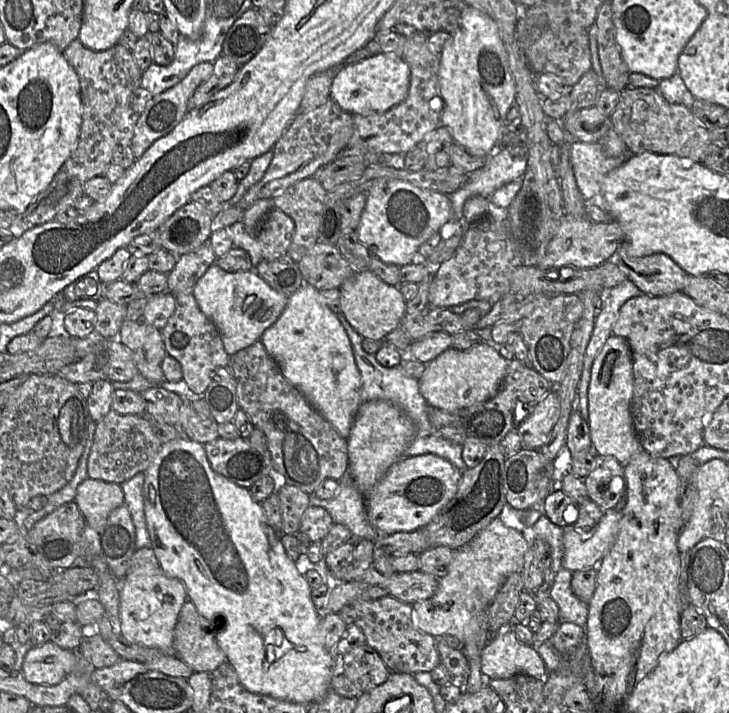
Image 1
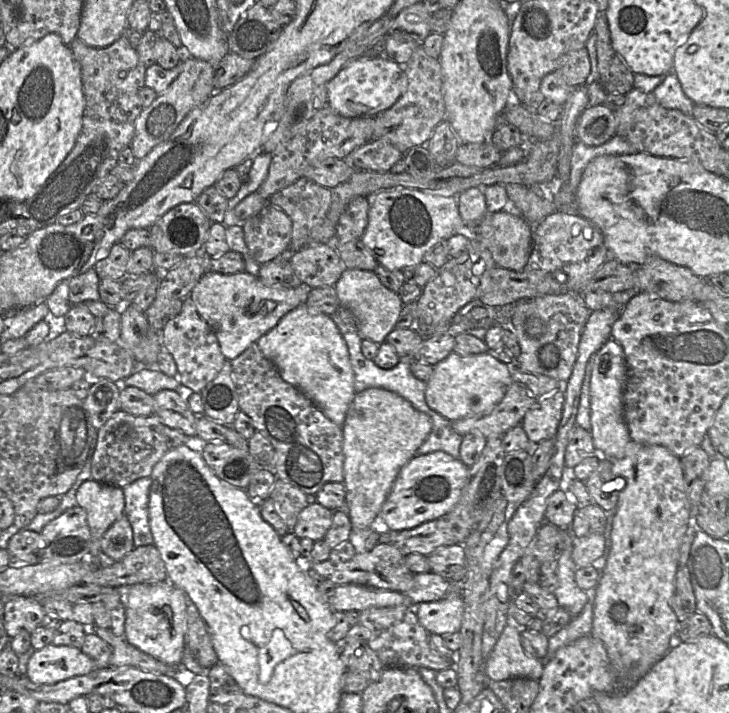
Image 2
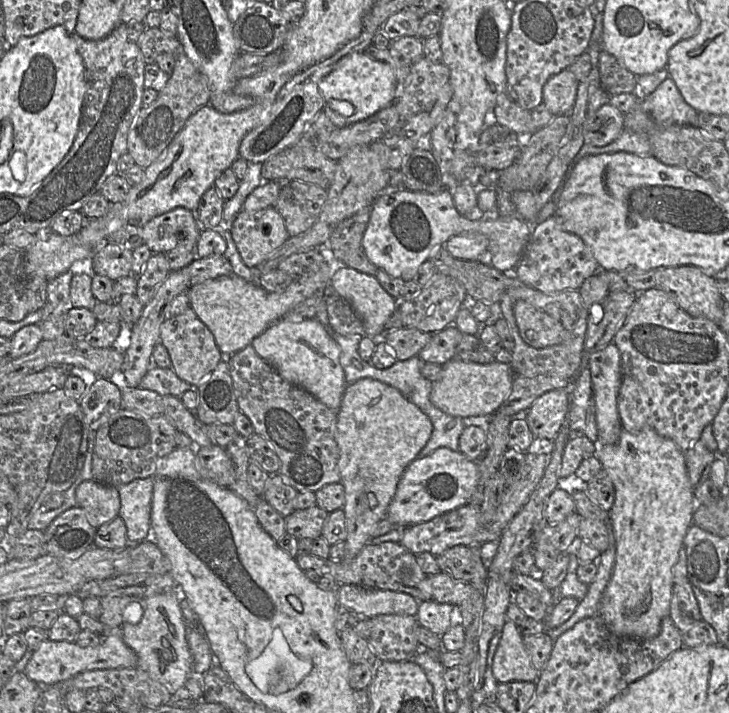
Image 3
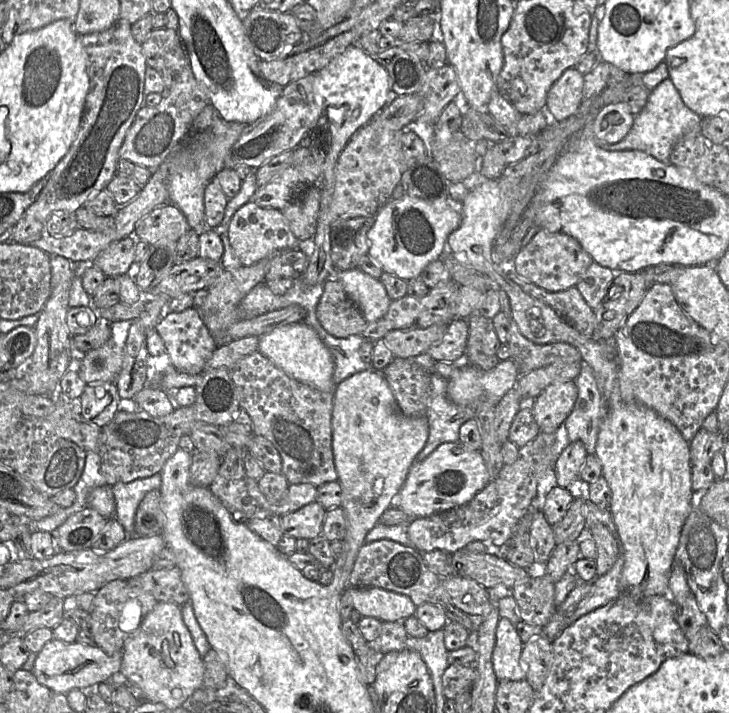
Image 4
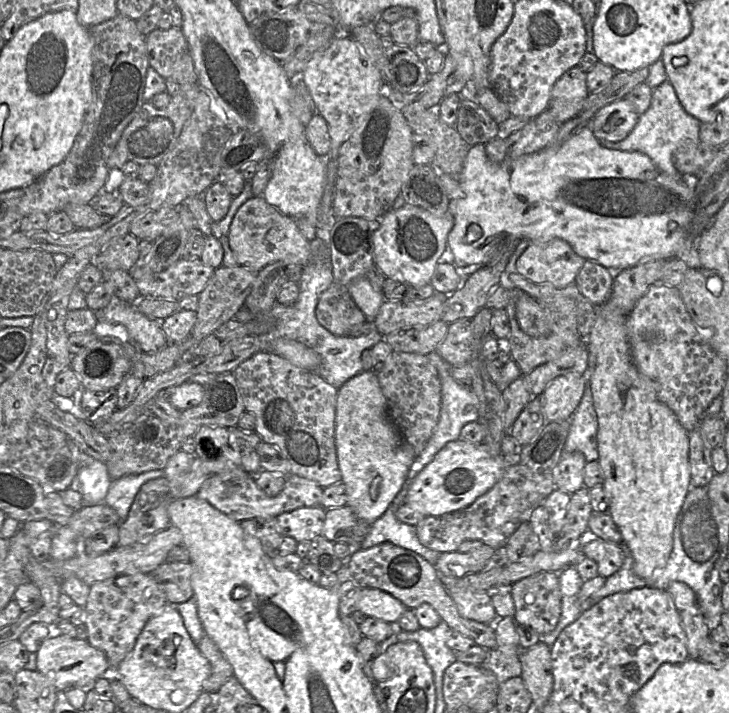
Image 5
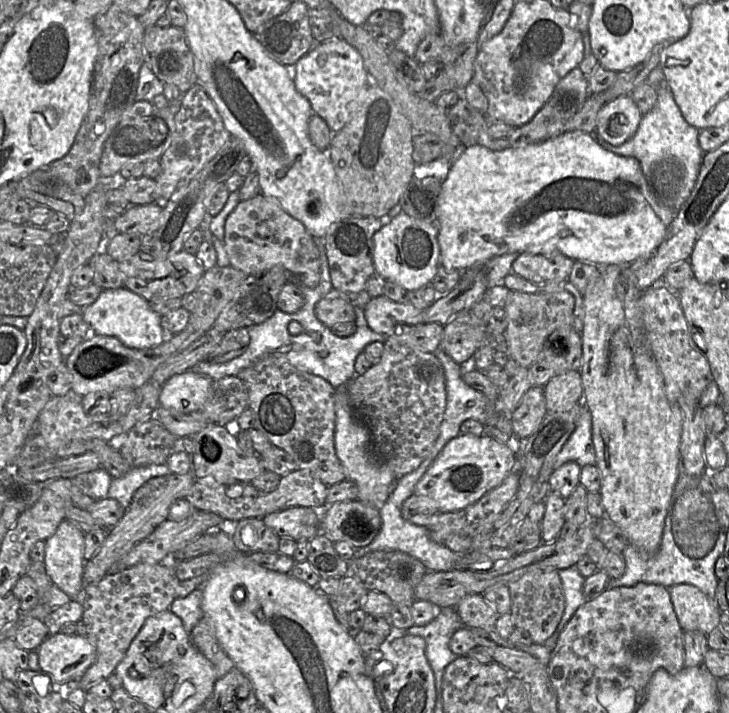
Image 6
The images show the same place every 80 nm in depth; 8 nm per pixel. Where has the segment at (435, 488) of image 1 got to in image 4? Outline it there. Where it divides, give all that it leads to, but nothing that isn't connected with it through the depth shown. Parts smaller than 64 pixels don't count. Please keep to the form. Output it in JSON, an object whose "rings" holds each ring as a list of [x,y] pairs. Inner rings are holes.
{"rings":[[[460,441],[446,442],[423,461],[413,463],[394,506],[413,518],[427,517],[468,503],[489,482],[480,451],[468,449]]]}

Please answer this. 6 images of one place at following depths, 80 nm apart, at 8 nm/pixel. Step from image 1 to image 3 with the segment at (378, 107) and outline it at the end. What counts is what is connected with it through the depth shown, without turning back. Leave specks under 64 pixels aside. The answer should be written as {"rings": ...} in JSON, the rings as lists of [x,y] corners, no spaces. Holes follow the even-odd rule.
{"rings":[[[355,52],[343,58],[335,69],[318,84],[324,99],[324,113],[337,127],[363,121],[397,99],[397,83],[391,66],[366,52]]]}

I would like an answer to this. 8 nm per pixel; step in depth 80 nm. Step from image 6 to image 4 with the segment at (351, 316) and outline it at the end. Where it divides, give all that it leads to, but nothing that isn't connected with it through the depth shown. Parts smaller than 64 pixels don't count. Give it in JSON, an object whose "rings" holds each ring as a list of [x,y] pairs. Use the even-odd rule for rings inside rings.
{"rings":[[[331,277],[323,286],[323,294],[316,308],[316,316],[322,327],[337,338],[361,335],[368,323],[346,294],[342,283]]]}

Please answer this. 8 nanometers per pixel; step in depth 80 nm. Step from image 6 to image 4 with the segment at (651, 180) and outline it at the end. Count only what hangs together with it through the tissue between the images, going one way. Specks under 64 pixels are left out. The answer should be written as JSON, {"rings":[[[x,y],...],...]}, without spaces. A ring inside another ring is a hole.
{"rings":[[[667,78],[650,92],[646,106],[635,115],[633,126],[624,139],[615,144],[596,139],[596,145],[607,151],[643,151],[664,164],[670,164],[673,149],[679,143],[701,133],[701,119],[683,102],[672,80]]]}

